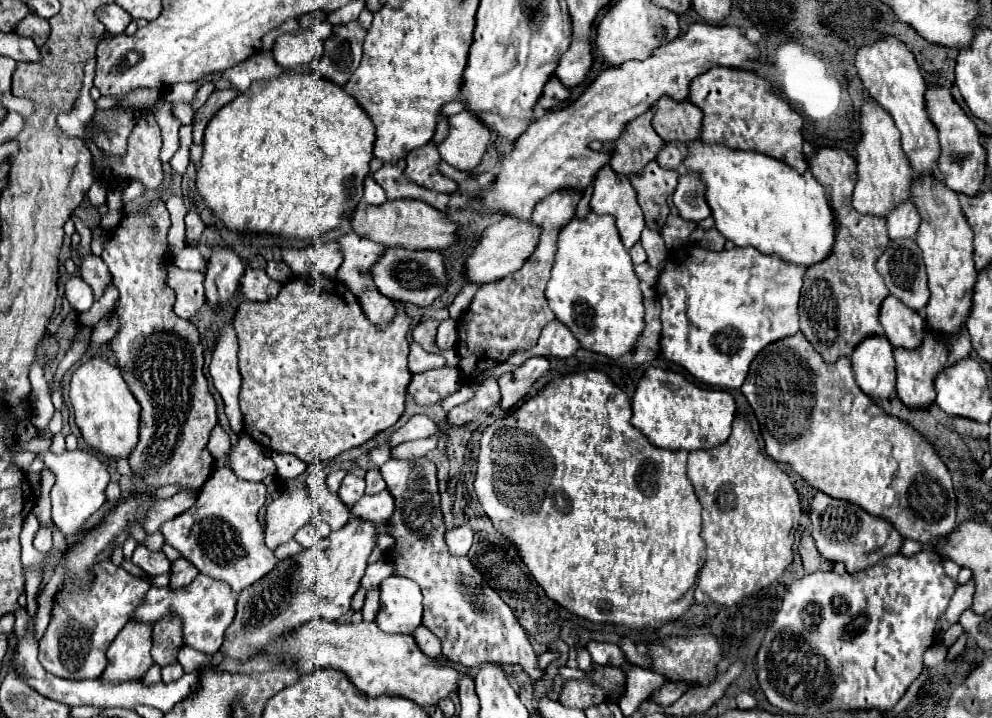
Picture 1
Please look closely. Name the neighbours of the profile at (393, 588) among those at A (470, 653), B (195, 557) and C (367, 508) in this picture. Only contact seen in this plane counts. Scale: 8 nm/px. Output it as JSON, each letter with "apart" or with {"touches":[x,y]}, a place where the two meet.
{"A":{"touches":[420,591]},"B":"apart","C":"apart"}

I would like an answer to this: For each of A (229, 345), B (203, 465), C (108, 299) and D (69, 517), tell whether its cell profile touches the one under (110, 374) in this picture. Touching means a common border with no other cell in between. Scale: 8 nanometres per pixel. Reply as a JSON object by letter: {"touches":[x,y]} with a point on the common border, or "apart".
{"A":"apart","B":{"touches":[137,402]},"C":"apart","D":{"touches":[98,452]}}

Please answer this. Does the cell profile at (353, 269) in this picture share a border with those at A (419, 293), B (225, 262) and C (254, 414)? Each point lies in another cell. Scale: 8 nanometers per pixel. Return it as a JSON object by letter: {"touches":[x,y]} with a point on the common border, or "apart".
{"A":{"touches":[376,260]},"B":"apart","C":{"touches":[345,286]}}

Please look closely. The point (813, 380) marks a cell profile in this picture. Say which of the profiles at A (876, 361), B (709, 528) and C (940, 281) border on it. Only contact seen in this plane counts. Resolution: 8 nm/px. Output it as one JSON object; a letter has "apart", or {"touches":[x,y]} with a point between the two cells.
{"A":{"touches":[857,383]},"B":{"touches":[772,458]},"C":"apart"}

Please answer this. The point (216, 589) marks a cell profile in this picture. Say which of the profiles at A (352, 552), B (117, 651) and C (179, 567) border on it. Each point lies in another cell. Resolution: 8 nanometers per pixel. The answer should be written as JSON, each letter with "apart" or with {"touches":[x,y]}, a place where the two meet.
{"A":{"touches":[230,624]},"B":{"touches":[141,621]},"C":{"touches":[185,585]}}

